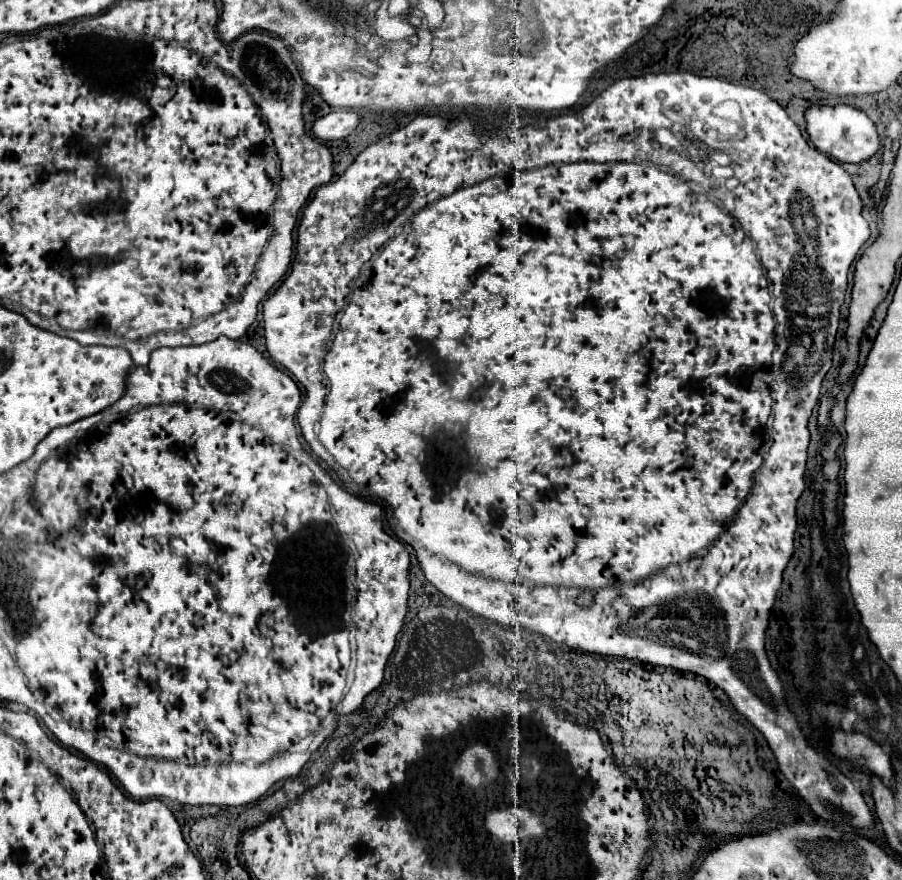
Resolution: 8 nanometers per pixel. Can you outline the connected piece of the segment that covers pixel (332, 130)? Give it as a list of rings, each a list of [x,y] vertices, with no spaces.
[[[335,109],[325,117],[319,117],[311,131],[321,141],[333,141],[333,139],[345,139],[359,123],[359,117],[353,111],[347,109]]]

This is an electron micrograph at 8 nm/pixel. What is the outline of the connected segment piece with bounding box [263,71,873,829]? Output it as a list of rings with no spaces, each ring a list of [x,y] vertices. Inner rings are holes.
[[[677,71],[677,73],[649,73],[649,75],[643,75],[643,77],[629,77],[629,79],[619,79],[619,81],[615,81],[615,83],[613,83],[613,85],[611,85],[611,87],[609,87],[609,89],[605,89],[605,91],[603,91],[603,93],[601,93],[601,95],[599,95],[599,97],[596,97],[596,98],[594,98],[594,100],[593,100],[593,101],[592,101],[592,102],[591,102],[591,103],[589,103],[589,105],[587,105],[587,107],[583,107],[583,108],[582,108],[582,109],[580,109],[580,110],[579,110],[579,111],[578,111],[578,112],[576,112],[576,113],[573,113],[573,115],[559,115],[559,117],[555,117],[555,119],[549,119],[549,121],[547,121],[547,123],[543,123],[543,125],[541,125],[541,129],[539,129],[539,127],[533,127],[533,125],[526,125],[526,124],[525,124],[525,125],[522,125],[522,123],[523,123],[523,122],[524,122],[524,121],[522,121],[522,118],[521,118],[521,117],[519,117],[519,119],[514,119],[514,120],[512,120],[512,121],[511,121],[511,122],[509,122],[509,123],[507,123],[507,124],[505,124],[505,125],[502,125],[502,126],[501,126],[501,127],[499,127],[499,128],[498,128],[498,129],[497,129],[497,130],[496,130],[496,131],[495,131],[495,132],[493,132],[493,135],[477,135],[477,131],[475,131],[475,129],[473,129],[473,122],[474,122],[474,121],[473,121],[473,119],[472,119],[472,118],[468,118],[468,117],[466,117],[466,116],[462,116],[462,117],[461,117],[461,118],[460,118],[460,120],[459,120],[459,119],[456,119],[456,120],[455,120],[455,121],[447,121],[447,119],[441,119],[441,117],[417,117],[417,119],[413,119],[413,121],[411,121],[411,123],[409,123],[409,125],[407,125],[407,127],[403,127],[403,129],[399,129],[399,131],[395,131],[395,133],[391,133],[391,135],[389,135],[389,137],[385,137],[385,139],[381,139],[381,141],[377,141],[377,142],[376,142],[376,143],[373,143],[373,144],[372,144],[372,145],[370,145],[370,146],[369,146],[369,147],[367,147],[367,149],[365,149],[365,151],[361,151],[361,153],[359,153],[359,155],[357,155],[357,159],[355,159],[355,161],[353,161],[353,165],[351,165],[351,167],[349,167],[349,169],[347,169],[347,171],[345,171],[345,173],[343,173],[343,175],[341,175],[341,177],[339,177],[339,179],[337,179],[337,181],[331,181],[331,183],[327,183],[327,185],[323,185],[323,187],[319,187],[319,189],[317,189],[317,193],[315,193],[315,197],[313,197],[313,201],[311,201],[311,203],[309,203],[309,205],[307,205],[307,209],[305,209],[305,211],[303,211],[303,217],[301,217],[301,223],[299,223],[299,229],[297,229],[297,247],[295,247],[295,259],[293,259],[293,263],[291,263],[291,273],[289,273],[289,275],[287,275],[287,279],[285,279],[285,281],[283,281],[283,283],[281,283],[281,287],[279,287],[279,289],[277,289],[277,291],[275,291],[275,295],[273,295],[273,297],[269,297],[269,299],[267,299],[267,301],[265,301],[265,303],[263,303],[263,327],[265,327],[265,339],[267,339],[267,351],[269,351],[269,355],[271,355],[271,359],[273,359],[273,361],[275,361],[275,363],[276,363],[276,364],[278,364],[278,363],[279,363],[279,365],[281,365],[281,366],[282,366],[282,367],[283,367],[283,368],[284,368],[284,369],[285,369],[285,370],[286,370],[286,371],[288,371],[288,372],[289,372],[289,373],[290,373],[290,374],[291,374],[291,375],[293,375],[293,377],[295,377],[295,379],[297,379],[297,381],[299,381],[299,383],[301,383],[301,385],[303,385],[303,387],[305,387],[305,391],[307,391],[307,399],[305,399],[305,401],[303,401],[303,405],[301,405],[301,409],[299,409],[299,415],[297,415],[297,421],[299,421],[299,427],[301,427],[301,433],[303,433],[303,437],[305,437],[305,439],[307,439],[307,443],[309,443],[309,445],[311,445],[311,449],[313,449],[313,451],[315,451],[315,453],[317,453],[317,455],[319,455],[319,457],[321,457],[321,459],[323,459],[323,461],[325,461],[325,463],[327,463],[327,465],[329,465],[329,467],[330,467],[330,468],[331,468],[331,469],[332,469],[332,470],[334,470],[334,471],[335,471],[335,473],[336,473],[336,474],[337,474],[337,477],[338,477],[338,479],[339,479],[339,480],[340,480],[340,481],[341,481],[341,482],[343,482],[343,485],[344,485],[344,487],[345,487],[345,488],[346,488],[346,489],[347,489],[347,490],[348,490],[348,491],[349,491],[349,492],[353,492],[353,493],[358,493],[358,495],[365,495],[365,496],[367,496],[367,497],[368,497],[368,498],[369,498],[369,496],[370,496],[370,497],[371,497],[371,499],[372,499],[372,501],[374,501],[374,502],[376,502],[376,503],[377,503],[377,499],[382,499],[382,501],[381,501],[381,505],[382,505],[382,506],[383,506],[383,507],[384,507],[384,508],[385,508],[385,511],[386,511],[386,514],[385,514],[385,516],[386,516],[386,518],[387,518],[387,520],[388,520],[388,521],[389,521],[389,524],[390,524],[390,527],[391,527],[391,528],[392,528],[392,530],[393,530],[393,532],[394,532],[394,534],[395,534],[395,535],[396,535],[396,536],[397,536],[397,537],[398,537],[398,538],[399,538],[399,539],[400,539],[400,540],[403,540],[403,542],[405,542],[405,543],[406,543],[406,544],[408,544],[408,545],[410,545],[410,546],[411,546],[411,547],[412,547],[412,548],[411,548],[411,550],[412,550],[412,552],[413,552],[413,553],[412,553],[412,558],[413,558],[413,559],[415,559],[415,553],[417,553],[417,554],[416,554],[416,555],[417,555],[417,559],[419,559],[419,563],[421,563],[421,569],[423,569],[423,574],[424,574],[424,575],[425,575],[425,577],[427,577],[427,579],[429,579],[429,581],[431,581],[431,583],[433,583],[433,585],[434,585],[434,586],[435,586],[435,587],[436,587],[436,588],[437,588],[437,589],[438,589],[438,591],[439,591],[439,592],[440,592],[440,593],[441,593],[441,594],[443,594],[443,595],[445,595],[445,597],[446,597],[446,598],[448,598],[448,599],[450,599],[450,600],[451,600],[451,601],[455,601],[455,603],[457,603],[457,605],[461,605],[461,607],[462,607],[462,608],[463,608],[463,609],[467,609],[467,611],[471,611],[471,613],[475,613],[475,616],[480,616],[480,617],[483,617],[483,618],[485,618],[485,619],[491,619],[491,621],[497,621],[497,623],[501,623],[501,625],[515,625],[515,627],[517,627],[517,625],[519,625],[519,627],[523,627],[523,629],[529,629],[529,631],[533,631],[533,633],[539,633],[539,635],[547,635],[547,637],[551,637],[551,639],[553,639],[553,641],[557,641],[557,643],[567,643],[567,647],[571,647],[571,649],[579,649],[579,651],[585,651],[585,653],[595,653],[595,655],[611,655],[611,657],[627,657],[627,659],[637,659],[637,661],[643,661],[643,663],[649,663],[649,665],[661,665],[661,667],[669,667],[669,669],[675,669],[675,671],[691,671],[691,673],[697,673],[697,675],[701,675],[701,677],[705,677],[705,679],[707,679],[707,681],[711,681],[711,683],[715,683],[715,685],[717,685],[717,687],[721,687],[721,689],[723,689],[723,691],[725,691],[725,693],[727,693],[727,697],[729,697],[729,699],[731,699],[731,703],[733,703],[733,707],[735,707],[735,709],[737,709],[737,711],[739,711],[739,713],[741,713],[741,715],[743,715],[743,717],[745,717],[745,719],[747,719],[747,721],[749,721],[749,723],[751,723],[751,725],[753,725],[753,727],[757,727],[757,729],[759,729],[759,731],[761,731],[761,733],[763,733],[763,737],[765,737],[765,739],[767,739],[767,743],[769,743],[769,747],[771,747],[771,751],[773,751],[773,753],[775,753],[775,757],[777,757],[777,761],[779,761],[779,769],[781,769],[781,773],[783,773],[783,777],[785,777],[785,779],[787,779],[787,781],[789,781],[789,783],[791,783],[791,785],[793,785],[793,787],[795,787],[795,789],[797,789],[797,793],[799,793],[799,795],[801,795],[801,797],[803,797],[803,799],[805,799],[805,801],[807,801],[807,803],[809,803],[809,805],[811,805],[811,809],[813,809],[813,813],[815,813],[815,815],[817,815],[817,817],[821,817],[821,819],[825,819],[825,821],[831,821],[831,823],[835,823],[835,825],[839,825],[839,827],[845,827],[845,825],[849,825],[849,827],[853,827],[853,829],[869,829],[869,827],[873,827],[873,813],[871,813],[871,811],[869,811],[869,807],[867,807],[867,803],[865,803],[865,799],[863,799],[863,795],[861,795],[861,793],[859,793],[859,791],[857,791],[857,789],[855,789],[855,787],[853,787],[853,785],[851,785],[851,781],[849,781],[849,779],[847,779],[847,777],[845,777],[845,775],[843,775],[843,773],[841,773],[841,769],[839,769],[839,767],[837,767],[837,765],[835,765],[835,763],[833,763],[833,759],[831,759],[831,755],[829,755],[829,753],[827,753],[827,751],[823,751],[823,749],[817,749],[817,747],[811,747],[811,741],[809,741],[809,737],[807,737],[807,735],[805,735],[805,733],[803,733],[803,729],[801,729],[801,725],[799,725],[799,721],[797,721],[797,717],[795,717],[795,715],[793,715],[793,713],[791,713],[791,709],[789,709],[789,707],[787,707],[787,701],[785,701],[785,687],[783,687],[783,683],[781,683],[781,681],[779,681],[779,677],[777,677],[777,673],[775,673],[775,671],[773,671],[773,667],[771,667],[771,665],[769,665],[769,659],[767,659],[767,655],[765,655],[765,649],[763,649],[763,643],[765,643],[765,629],[767,629],[767,621],[769,621],[769,613],[771,613],[771,611],[769,611],[769,609],[771,609],[771,607],[773,607],[773,603],[775,603],[775,595],[777,595],[777,589],[779,589],[779,587],[781,587],[781,579],[783,579],[783,571],[785,571],[785,567],[787,567],[787,563],[789,563],[789,559],[791,559],[791,555],[793,555],[793,533],[795,533],[795,527],[797,527],[797,519],[795,519],[795,505],[797,505],[797,499],[799,499],[799,497],[801,497],[801,493],[803,493],[803,489],[805,489],[805,479],[803,479],[803,475],[805,475],[805,461],[807,461],[807,445],[809,445],[809,431],[807,431],[807,421],[809,421],[809,417],[811,417],[811,411],[813,411],[813,407],[815,407],[815,405],[817,405],[817,401],[819,401],[819,395],[821,395],[821,383],[823,383],[823,379],[825,379],[825,375],[827,375],[827,369],[829,369],[829,367],[827,367],[827,361],[829,361],[829,357],[833,357],[833,345],[835,345],[835,335],[837,335],[837,327],[839,327],[839,309],[841,309],[841,305],[843,305],[843,303],[845,303],[845,293],[847,293],[847,287],[849,287],[849,283],[847,283],[847,273],[849,273],[849,267],[851,267],[851,263],[853,263],[853,259],[855,259],[855,255],[857,255],[857,251],[859,251],[859,247],[861,247],[861,245],[863,245],[863,243],[865,243],[865,241],[867,241],[867,239],[869,239],[869,235],[871,235],[871,231],[869,231],[869,225],[867,225],[867,221],[865,221],[865,219],[863,219],[863,217],[861,217],[861,209],[863,209],[863,203],[861,203],[861,197],[859,197],[859,193],[857,193],[857,189],[855,189],[855,187],[853,187],[853,181],[851,181],[851,177],[849,177],[849,173],[847,173],[847,171],[845,171],[845,169],[843,169],[843,167],[841,167],[841,165],[839,165],[839,163],[835,163],[835,161],[831,161],[831,159],[829,159],[829,157],[827,157],[827,155],[823,155],[823,153],[821,153],[821,151],[817,151],[817,149],[815,149],[815,147],[811,147],[811,145],[809,145],[809,143],[807,143],[807,139],[805,139],[805,137],[803,137],[803,135],[801,135],[801,131],[799,131],[799,127],[797,127],[797,125],[795,125],[795,123],[793,123],[793,121],[791,121],[791,119],[789,119],[789,115],[787,115],[787,113],[785,113],[785,109],[783,109],[783,107],[781,107],[781,105],[779,105],[779,103],[775,103],[775,101],[773,101],[773,99],[771,99],[771,97],[767,97],[767,95],[765,95],[765,93],[763,93],[763,91],[757,91],[757,89],[749,89],[749,87],[741,87],[741,85],[733,85],[733,83],[729,83],[729,81],[725,81],[725,79],[719,79],[719,77],[697,77],[697,75],[693,75],[693,73],[692,73],[692,72],[689,72],[689,71]],[[397,225],[403,225],[403,229],[401,229],[401,233],[397,233],[397,235],[395,235],[395,237],[393,237],[393,233],[395,233],[395,229],[397,229]],[[771,371],[773,371],[773,373],[775,373],[775,391],[771,391]],[[457,423],[459,423],[459,425],[461,425],[461,427],[463,427],[463,429],[465,429],[465,437],[467,437],[467,451],[469,451],[469,447],[471,447],[471,457],[473,457],[473,459],[475,459],[475,461],[477,461],[477,465],[479,465],[479,469],[481,469],[481,477],[469,477],[469,475],[467,475],[467,473],[465,473],[465,477],[463,477],[463,479],[461,479],[461,481],[459,481],[459,483],[457,483],[457,487],[455,487],[455,499],[449,499],[449,497],[441,497],[441,499],[437,499],[437,497],[435,497],[435,489],[433,489],[433,487],[431,487],[431,483],[429,483],[429,481],[427,481],[427,477],[425,477],[425,473],[423,473],[423,465],[425,465],[425,437],[429,437],[429,435],[433,435],[433,433],[437,433],[437,431],[439,431],[439,429],[441,429],[441,427],[445,427],[445,425],[457,425]],[[771,429],[773,429],[773,431],[775,431],[775,441],[791,441],[791,445],[787,445],[787,443],[785,443],[785,445],[783,445],[783,447],[791,447],[791,449],[785,449],[785,453],[775,453],[775,451],[771,451],[771,449],[773,449],[773,447],[771,447]]]

